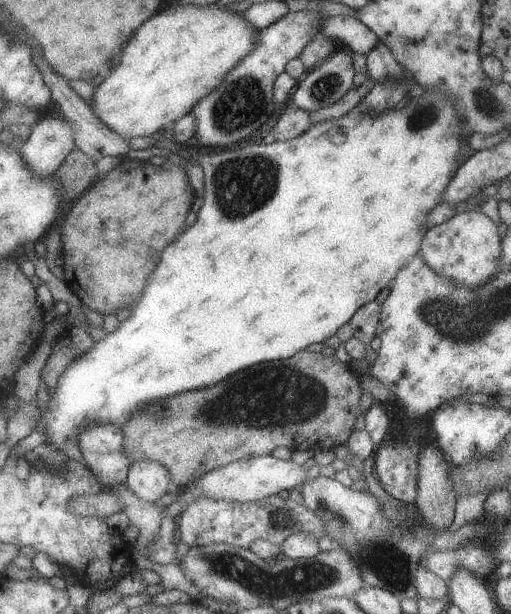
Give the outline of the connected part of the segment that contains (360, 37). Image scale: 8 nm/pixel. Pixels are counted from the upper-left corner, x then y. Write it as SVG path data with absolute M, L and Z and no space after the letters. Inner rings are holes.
M331 16L323 19L321 34L327 39L341 41L348 45L354 53L367 55L373 47L377 47L380 39L362 21L350 16Z

